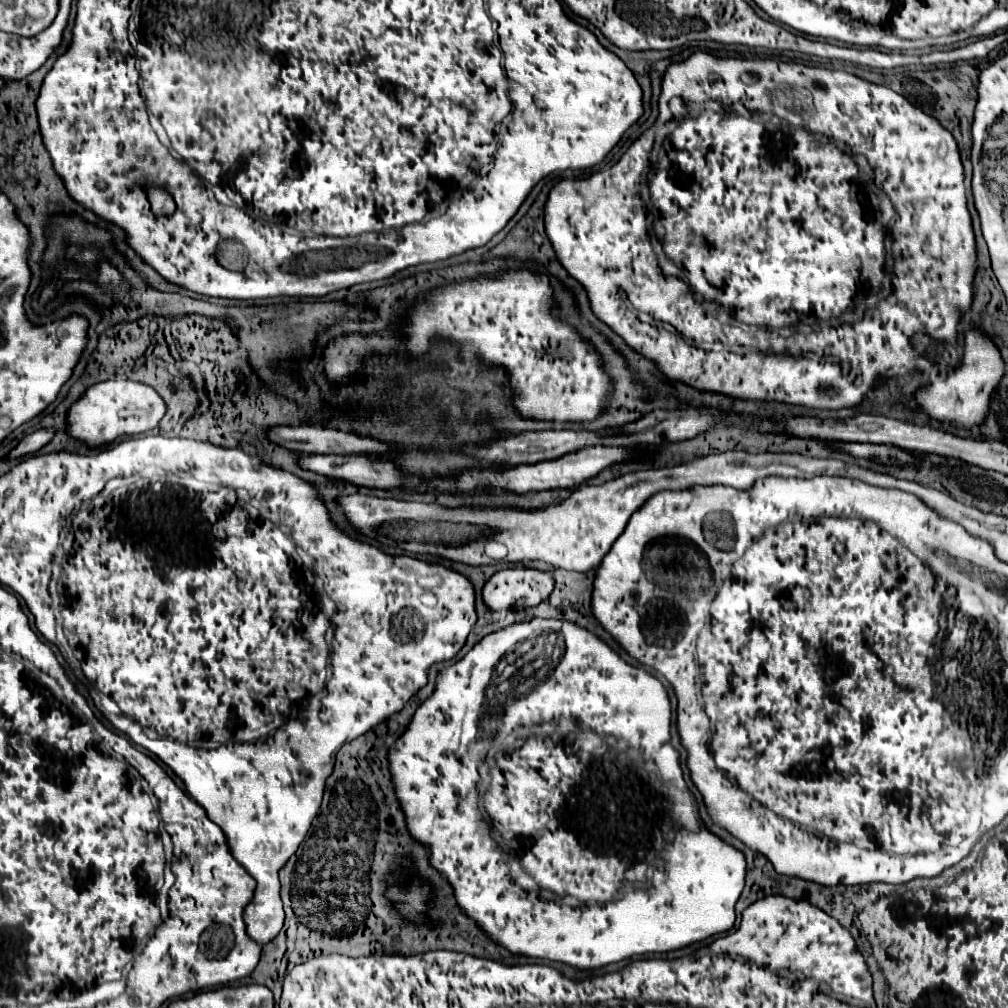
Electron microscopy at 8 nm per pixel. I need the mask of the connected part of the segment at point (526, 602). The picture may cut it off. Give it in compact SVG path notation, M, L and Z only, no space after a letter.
M504 568L482 586L482 602L488 610L524 610L550 596L554 578L550 572L530 568Z

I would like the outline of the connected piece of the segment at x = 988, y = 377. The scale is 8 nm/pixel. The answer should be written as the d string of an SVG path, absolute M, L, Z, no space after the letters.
M978 328L968 330L966 340L964 340L962 366L958 366L958 370L954 374L950 374L942 384L930 384L930 386L918 390L914 404L920 406L922 410L926 410L926 414L934 420L948 422L948 424L960 426L960 428L978 426L984 420L984 414L988 412L990 396L996 390L1002 374L1004 374L1002 360L1000 360L1000 354L998 354L994 342L986 334L980 334Z

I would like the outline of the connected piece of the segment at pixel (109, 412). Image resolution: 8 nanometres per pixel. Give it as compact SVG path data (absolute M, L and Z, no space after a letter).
M132 380L100 382L90 386L82 394L82 398L68 408L66 434L70 438L84 442L90 448L100 448L104 444L114 442L116 438L144 434L156 428L164 414L166 414L166 404L154 388Z

